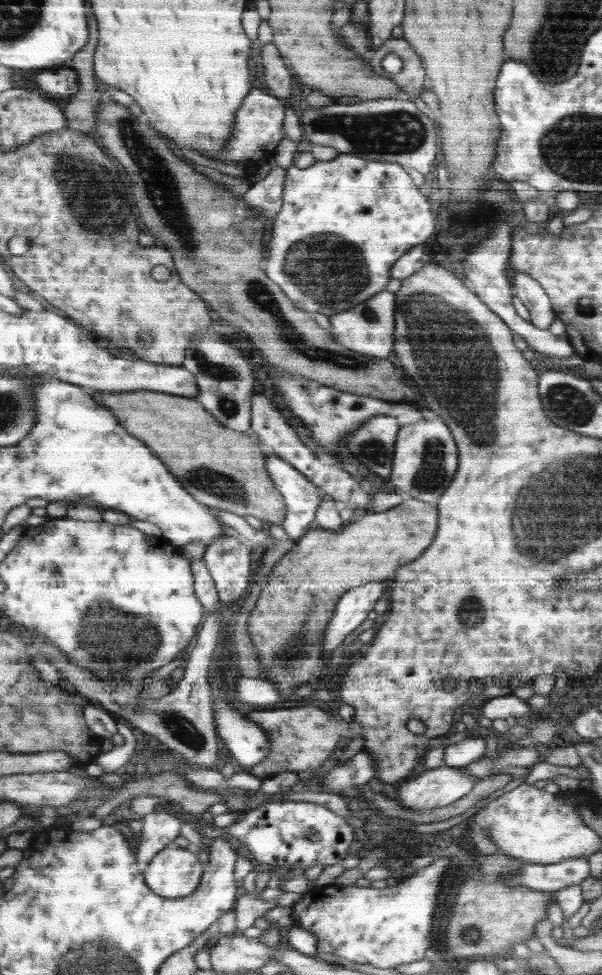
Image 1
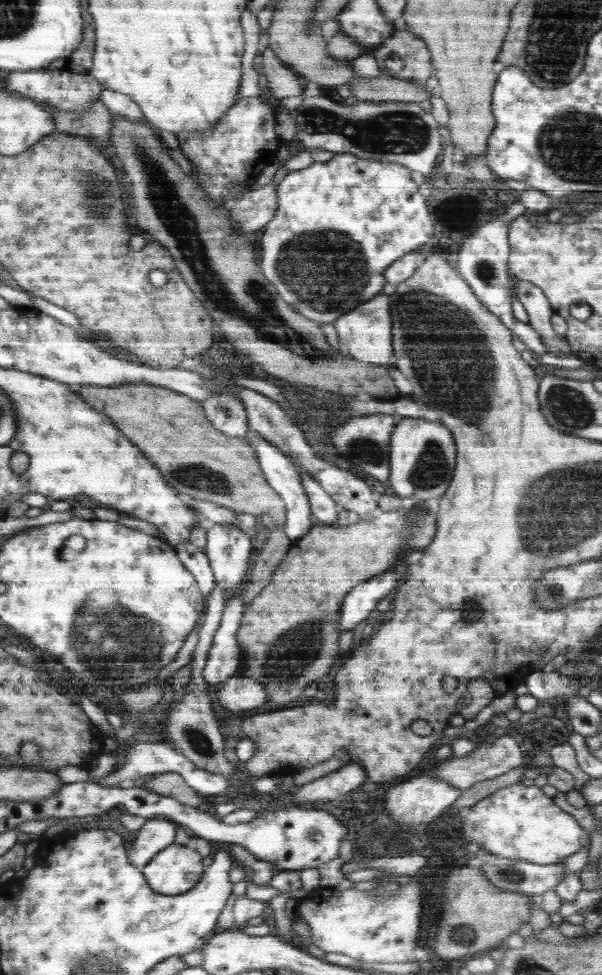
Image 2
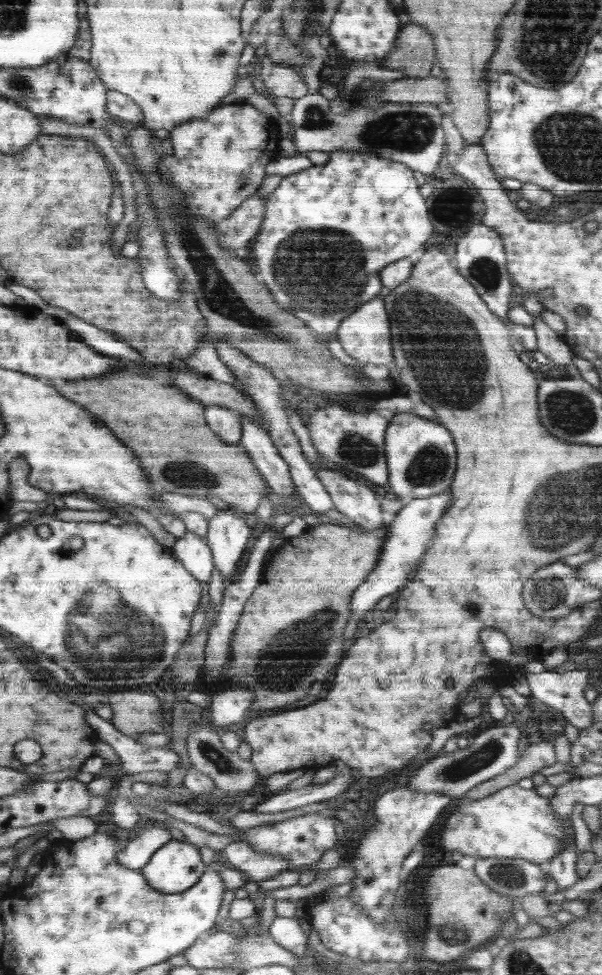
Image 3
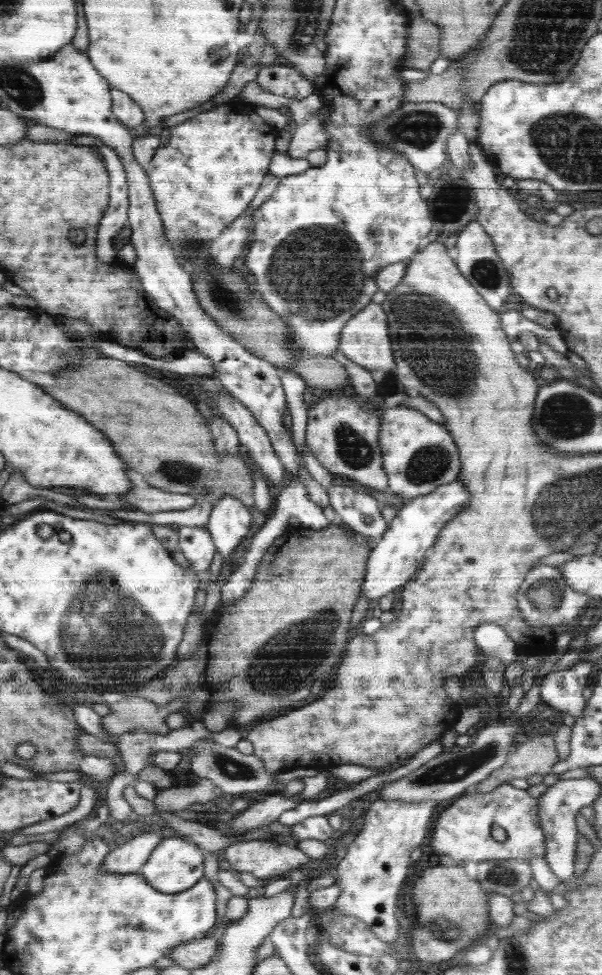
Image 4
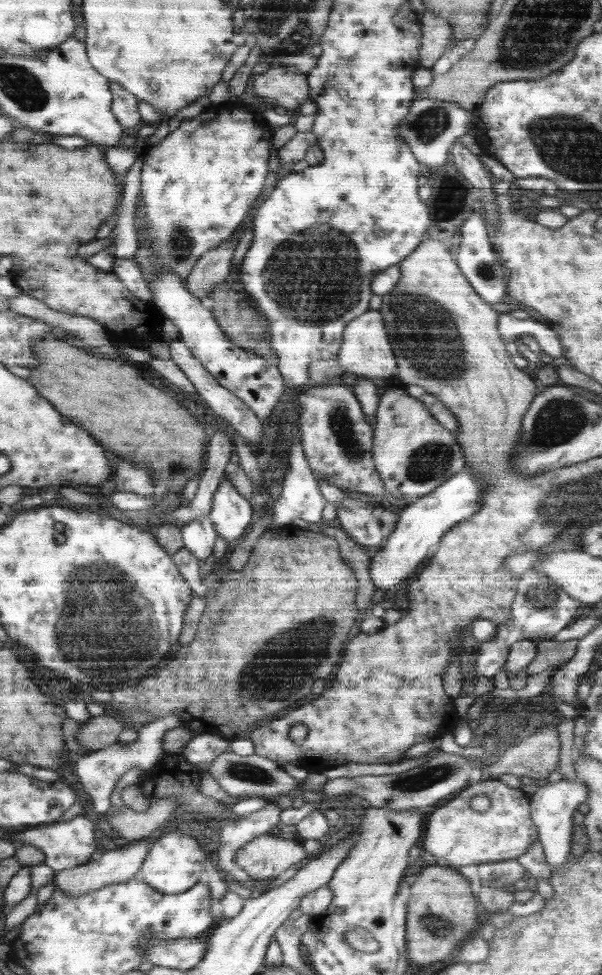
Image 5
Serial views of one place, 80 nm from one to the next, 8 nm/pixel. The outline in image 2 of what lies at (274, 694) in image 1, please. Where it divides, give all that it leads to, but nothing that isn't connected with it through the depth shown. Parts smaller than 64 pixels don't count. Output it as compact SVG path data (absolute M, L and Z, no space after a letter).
M238 674L218 688L217 697L218 706L226 714L240 714L267 702L267 694L262 685Z

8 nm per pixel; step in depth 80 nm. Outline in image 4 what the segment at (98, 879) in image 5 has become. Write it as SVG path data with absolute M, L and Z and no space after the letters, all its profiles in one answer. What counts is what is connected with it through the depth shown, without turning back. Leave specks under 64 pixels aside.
M151 829L144 833L135 834L133 839L115 848L104 860L105 872L111 874L130 874L142 868L152 850L163 841L158 829Z

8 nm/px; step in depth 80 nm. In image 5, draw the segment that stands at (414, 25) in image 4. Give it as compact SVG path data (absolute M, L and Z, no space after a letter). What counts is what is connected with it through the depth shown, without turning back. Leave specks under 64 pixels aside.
M428 12L419 17L421 24L421 46L419 46L419 63L430 69L432 64L442 56L448 54L453 38L452 23L448 19L436 18Z

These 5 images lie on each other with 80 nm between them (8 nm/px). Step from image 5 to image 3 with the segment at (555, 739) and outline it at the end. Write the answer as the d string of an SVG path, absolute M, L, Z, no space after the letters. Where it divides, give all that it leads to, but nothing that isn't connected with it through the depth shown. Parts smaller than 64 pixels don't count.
M544 740L529 746L525 745L524 753L512 768L508 768L502 774L486 780L486 782L477 784L472 790L466 792L463 798L468 801L486 798L486 796L517 784L522 778L530 778L533 774L554 764L556 764L555 748L550 741Z

